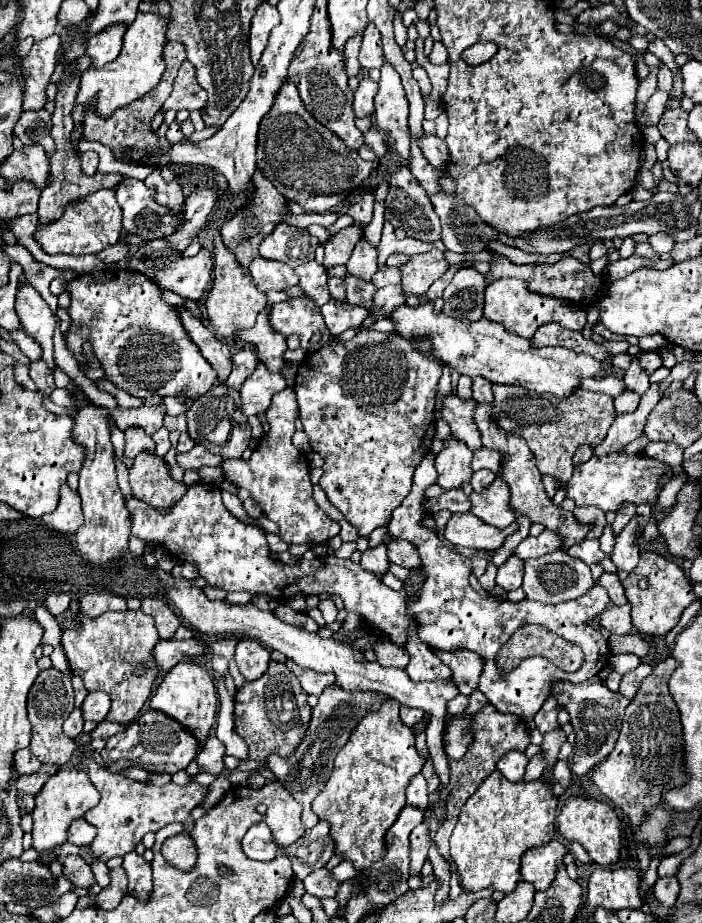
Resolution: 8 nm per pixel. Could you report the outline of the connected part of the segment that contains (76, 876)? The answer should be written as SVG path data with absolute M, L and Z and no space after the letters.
M70 855L64 859L64 873L76 887L90 887L90 879L94 879L92 869L80 855Z

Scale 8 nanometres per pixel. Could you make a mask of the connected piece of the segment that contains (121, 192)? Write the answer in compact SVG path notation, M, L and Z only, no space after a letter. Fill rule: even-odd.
M124 179L116 189L118 205L124 213L124 231L146 239L166 237L180 225L180 215L172 215L164 205L154 203L154 191L138 179Z

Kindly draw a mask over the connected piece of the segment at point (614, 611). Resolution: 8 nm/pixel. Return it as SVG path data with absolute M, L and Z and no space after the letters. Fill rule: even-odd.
M630 603L622 607L610 607L600 615L600 625L612 633L630 633L632 631L632 619L630 619Z

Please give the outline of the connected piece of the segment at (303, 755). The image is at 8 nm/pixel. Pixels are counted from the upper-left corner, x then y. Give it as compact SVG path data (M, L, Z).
M336 685L326 687L324 693L320 695L318 705L312 709L310 725L308 725L300 745L296 747L296 751L288 759L280 757L280 755L268 755L262 761L276 775L276 779L280 779L280 783L294 795L294 799L304 805L302 819L304 819L306 827L314 827L318 823L318 815L312 811L310 805L312 805L314 797L324 789L326 779L332 773L334 757L346 745L352 729L364 717L364 713L368 709L378 709L384 699L388 699L388 697L376 695L376 693L344 693Z

